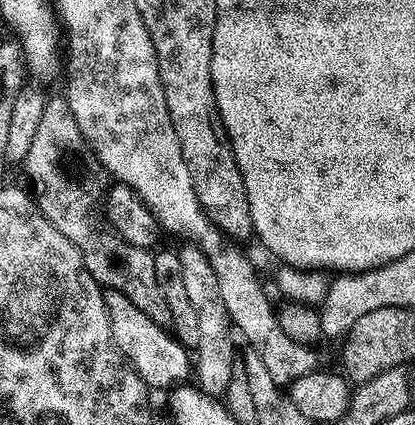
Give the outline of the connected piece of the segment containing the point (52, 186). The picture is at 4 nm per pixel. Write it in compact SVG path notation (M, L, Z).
M51 95L44 106L44 118L40 118L40 126L32 137L32 146L24 161L24 168L34 175L38 183L36 203L38 209L80 250L84 266L88 274L92 274L95 282L103 289L119 292L136 306L136 310L144 310L152 322L161 328L173 329L172 309L164 299L164 290L156 283L156 262L154 252L148 248L132 246L121 234L109 227L98 225L94 217L94 207L108 190L108 173L96 158L90 143L84 138L80 126L76 126L76 118L72 118L72 110L68 106L65 95Z

